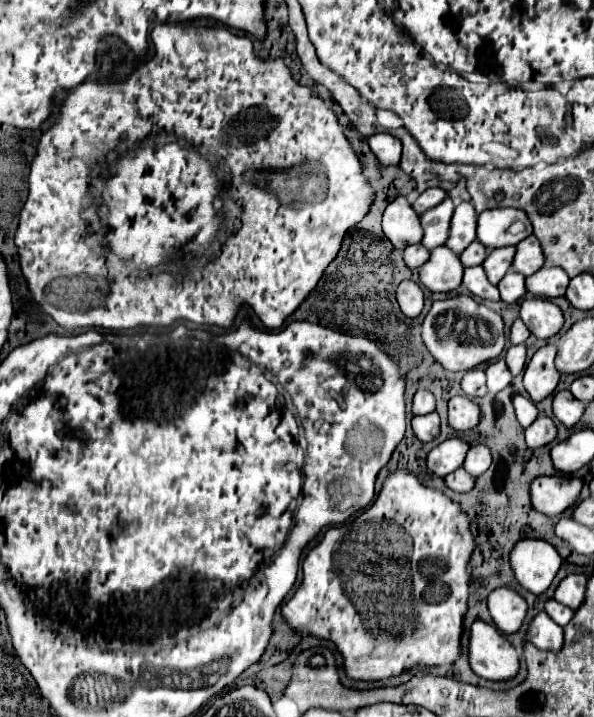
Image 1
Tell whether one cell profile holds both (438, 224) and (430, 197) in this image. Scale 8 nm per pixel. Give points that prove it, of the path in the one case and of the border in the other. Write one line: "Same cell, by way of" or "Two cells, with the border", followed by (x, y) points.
Two cells, with the border (421, 216), (424, 213), (426, 213), (426, 211), (432, 210), (434, 207), (439, 206), (439, 204), (443, 203), (444, 199), (447, 199), (447, 197)

